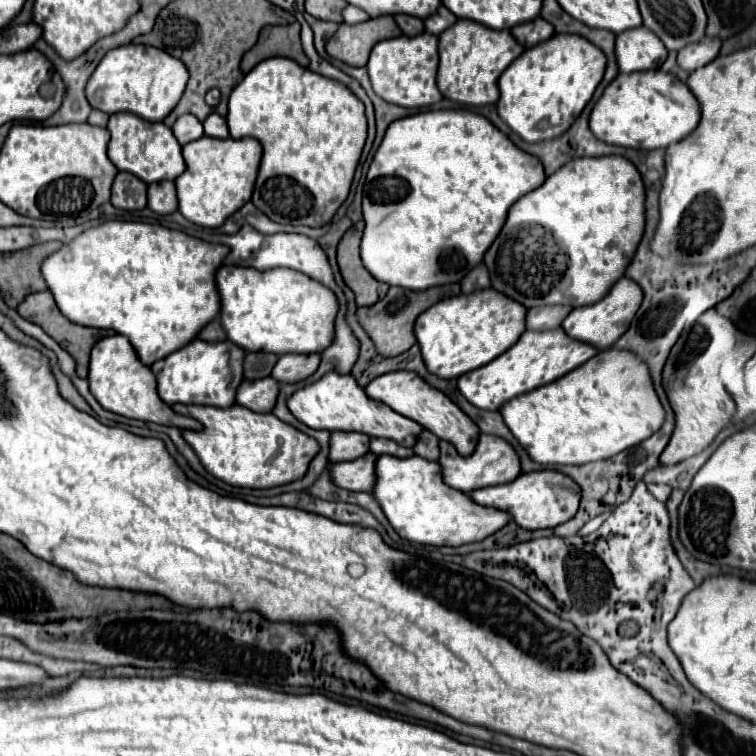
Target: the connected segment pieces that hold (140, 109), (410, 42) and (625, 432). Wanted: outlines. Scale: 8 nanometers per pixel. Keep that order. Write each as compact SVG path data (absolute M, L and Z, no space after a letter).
M125 45L111 49L93 71L85 95L93 109L105 113L129 111L147 121L163 121L181 99L189 73L187 67L157 47Z
M421 33L415 37L401 35L395 39L379 41L371 51L367 69L373 91L387 103L401 107L425 107L443 99L435 83L437 63L437 37L431 33Z
M619 349L599 351L591 361L551 385L543 385L531 393L507 401L499 413L529 457L541 465L583 465L611 459L617 453L649 439L655 431L659 431L665 419L665 411L655 395L647 365L637 355Z

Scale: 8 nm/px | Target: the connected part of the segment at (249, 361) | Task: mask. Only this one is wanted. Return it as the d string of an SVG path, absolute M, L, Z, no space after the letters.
M247 353L243 361L245 379L261 379L271 375L275 363L277 363L277 355L273 353Z

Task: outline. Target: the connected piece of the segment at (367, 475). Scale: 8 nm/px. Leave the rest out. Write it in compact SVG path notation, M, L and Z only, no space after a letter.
M365 453L355 461L329 463L327 471L331 481L347 491L371 491L375 483L375 453Z

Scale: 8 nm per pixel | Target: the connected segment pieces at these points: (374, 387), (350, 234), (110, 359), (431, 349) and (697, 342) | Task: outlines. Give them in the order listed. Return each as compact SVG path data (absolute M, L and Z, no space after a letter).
M393 371L393 373L379 375L365 387L365 393L371 399L389 405L393 411L413 419L415 423L419 423L423 429L431 431L439 439L449 441L451 445L455 445L455 449L461 455L471 455L473 453L473 449L477 445L477 437L479 437L477 425L473 425L473 421L449 397L445 397L441 391L427 385L417 373L413 373L413 371Z
M363 221L355 223L337 245L337 263L345 285L355 293L357 307L369 307L381 301L389 289L389 285L373 279L367 269L361 265L359 243L363 235Z
M107 335L99 339L91 349L91 361L89 361L89 389L93 397L99 401L99 405L111 413L139 419L139 421L151 421L159 425L171 425L177 429L191 429L199 431L201 423L193 421L191 417L177 415L167 403L163 403L157 395L155 375L147 365L143 365L135 353L135 349L129 345L127 337L123 335Z
M495 289L457 295L435 303L415 321L415 337L429 373L441 379L457 379L503 355L525 331L527 309Z
M709 309L689 331L679 337L671 349L663 369L663 387L675 413L675 429L669 445L659 457L661 465L677 465L687 457L695 457L695 453L701 453L707 445L711 445L717 433L731 421L731 411L727 411L723 405L725 391L719 383L719 367L723 355L735 347L733 337L733 323L719 315L715 309Z

